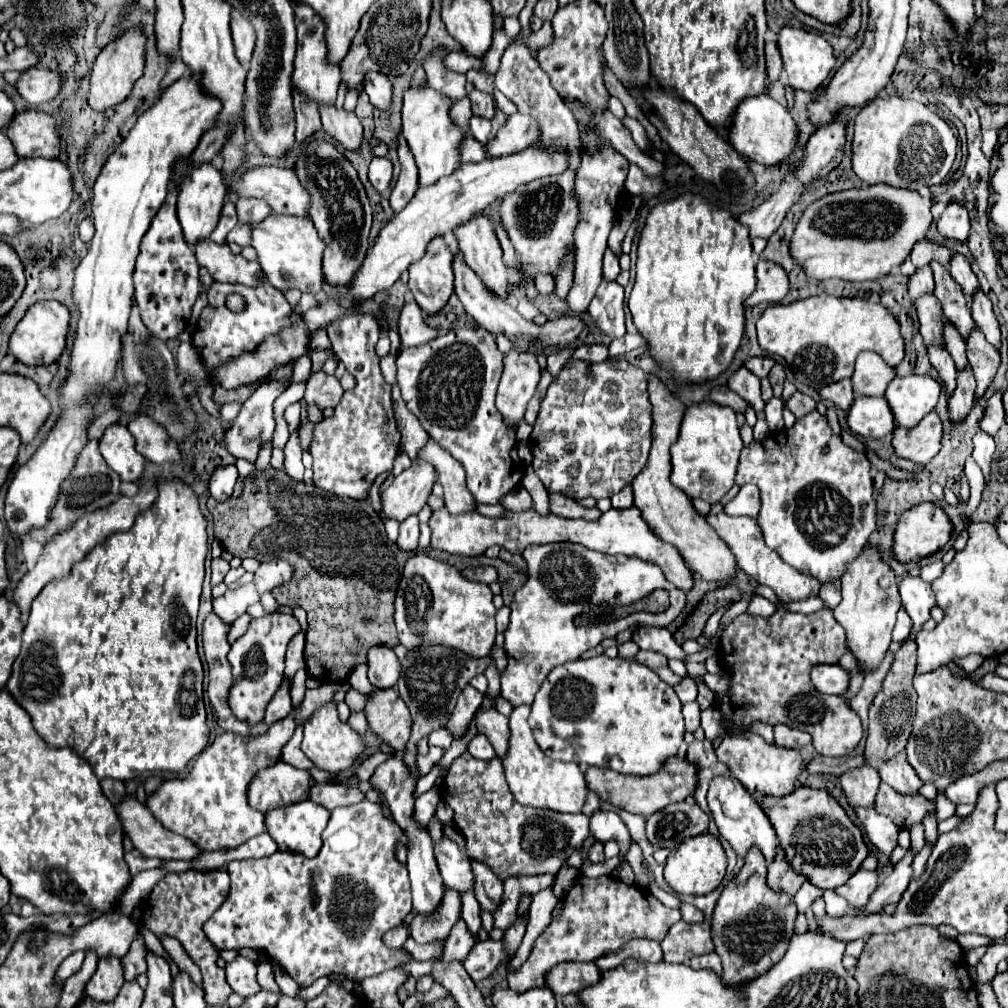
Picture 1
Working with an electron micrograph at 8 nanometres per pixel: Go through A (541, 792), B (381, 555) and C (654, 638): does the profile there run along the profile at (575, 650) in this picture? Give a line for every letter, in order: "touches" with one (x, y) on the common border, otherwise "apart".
A: touches (522, 704)
B: touches (518, 588)
C: touches (657, 627)

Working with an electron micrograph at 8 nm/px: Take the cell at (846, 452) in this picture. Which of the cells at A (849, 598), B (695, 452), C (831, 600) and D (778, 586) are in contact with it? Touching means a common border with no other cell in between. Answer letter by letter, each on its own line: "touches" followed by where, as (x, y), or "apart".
A: touches (850, 563)
B: touches (738, 464)
C: touches (830, 583)
D: touches (782, 558)

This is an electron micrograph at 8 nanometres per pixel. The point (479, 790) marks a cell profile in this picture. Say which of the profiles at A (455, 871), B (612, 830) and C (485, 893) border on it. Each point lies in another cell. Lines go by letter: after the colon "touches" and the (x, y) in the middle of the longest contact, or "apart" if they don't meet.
A: touches (468, 855)
B: touches (589, 826)
C: touches (488, 867)

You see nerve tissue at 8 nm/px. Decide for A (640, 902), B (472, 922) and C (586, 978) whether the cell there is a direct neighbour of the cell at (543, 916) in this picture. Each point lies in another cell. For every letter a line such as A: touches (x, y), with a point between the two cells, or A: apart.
A: touches (531, 950)
B: apart
C: apart

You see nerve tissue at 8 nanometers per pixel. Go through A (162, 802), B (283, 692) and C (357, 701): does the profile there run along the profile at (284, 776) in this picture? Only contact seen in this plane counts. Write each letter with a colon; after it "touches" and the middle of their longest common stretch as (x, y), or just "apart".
A: touches (249, 785)
B: apart
C: apart

